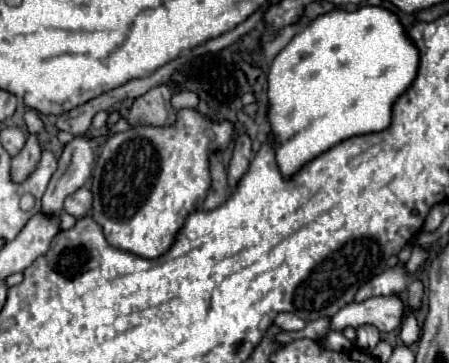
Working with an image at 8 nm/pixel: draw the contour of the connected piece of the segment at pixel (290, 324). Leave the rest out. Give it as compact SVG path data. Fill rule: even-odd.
M279 314L275 318L275 326L281 330L303 330L305 328L305 320L297 318L295 314Z

